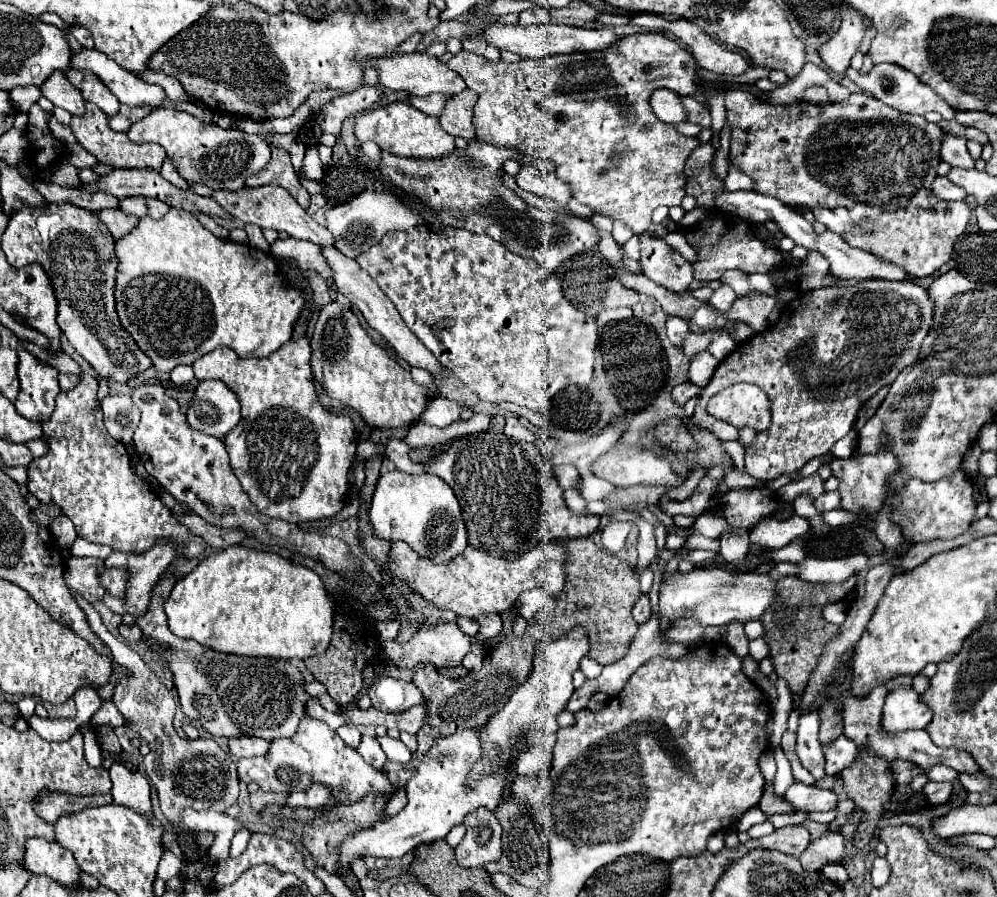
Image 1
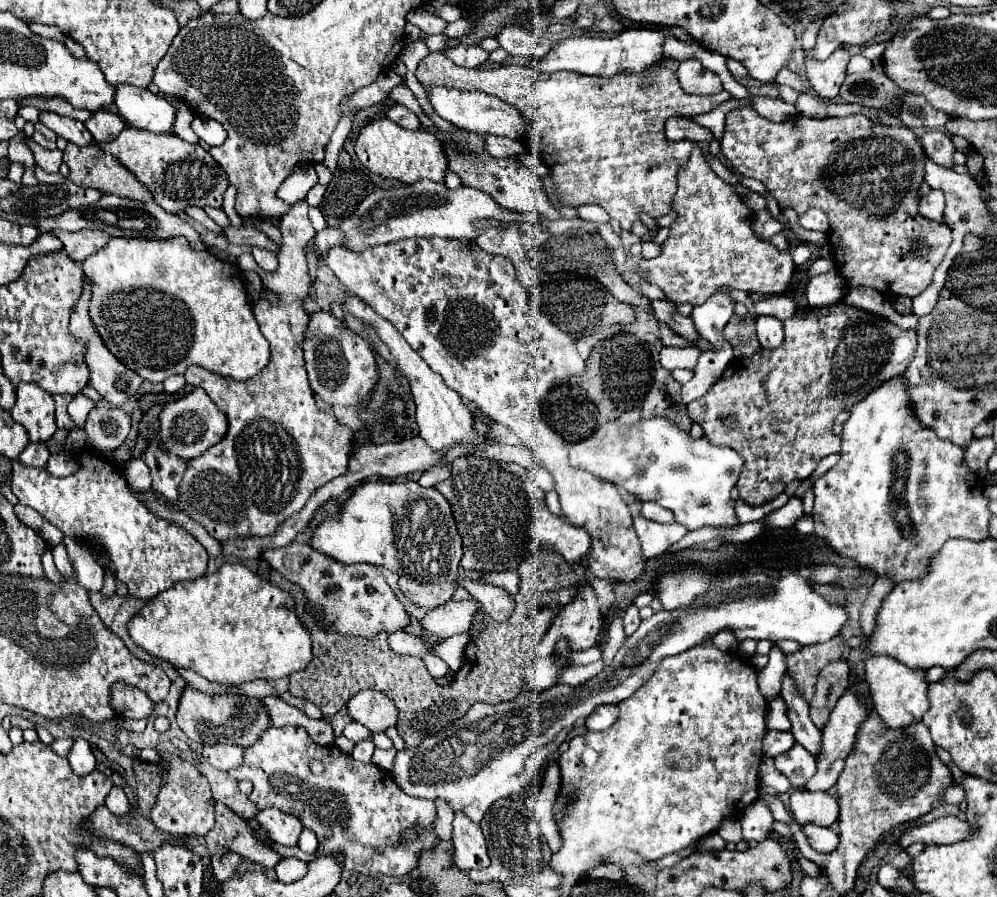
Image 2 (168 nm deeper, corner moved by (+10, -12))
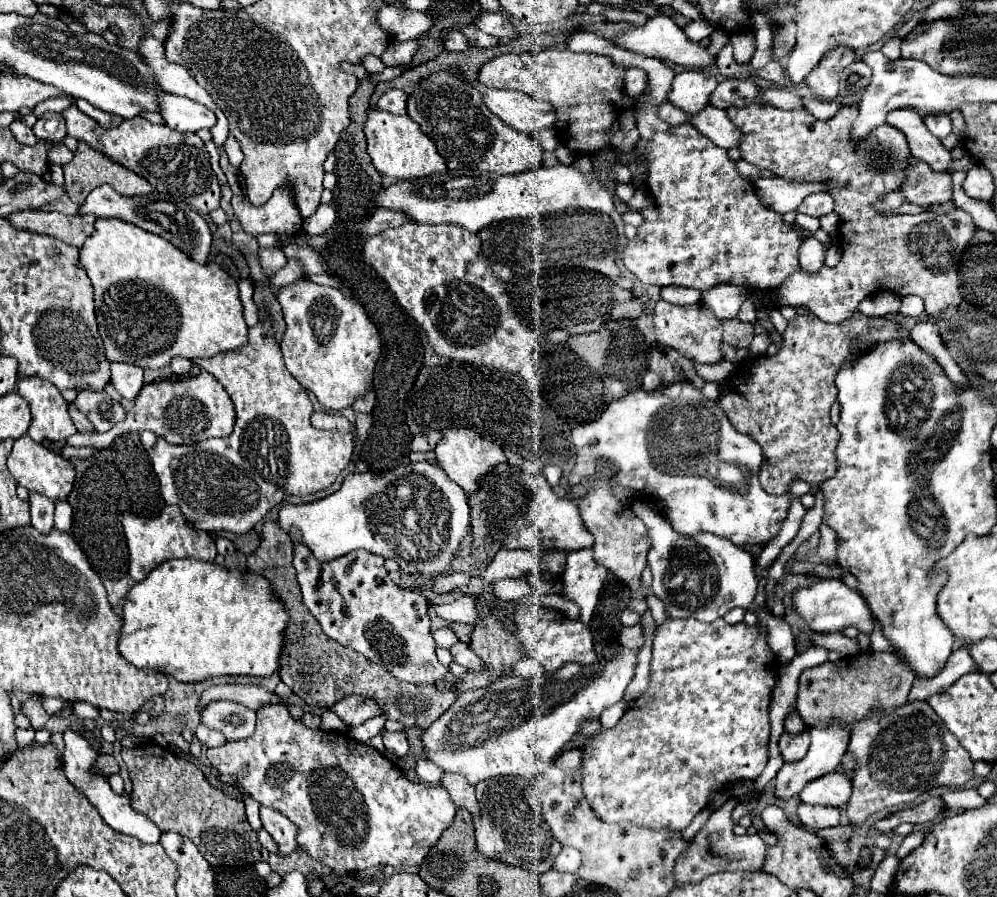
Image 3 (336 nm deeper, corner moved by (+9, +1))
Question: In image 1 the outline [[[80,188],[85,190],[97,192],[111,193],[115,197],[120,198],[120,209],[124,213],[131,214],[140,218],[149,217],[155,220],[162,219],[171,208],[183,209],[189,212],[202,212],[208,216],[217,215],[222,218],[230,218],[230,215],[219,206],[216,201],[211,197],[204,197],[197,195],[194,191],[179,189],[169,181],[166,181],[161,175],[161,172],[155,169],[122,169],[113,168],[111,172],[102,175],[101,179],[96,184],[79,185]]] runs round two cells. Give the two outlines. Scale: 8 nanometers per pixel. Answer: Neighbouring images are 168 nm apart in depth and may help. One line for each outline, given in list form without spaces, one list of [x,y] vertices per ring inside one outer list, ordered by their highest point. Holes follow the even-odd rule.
[[[113,168],[111,172],[106,175],[102,175],[101,179],[96,182],[96,184],[91,185],[79,185],[80,188],[84,188],[85,190],[97,192],[107,192],[111,193],[118,198],[127,198],[127,197],[150,197],[155,198],[167,203],[172,208],[183,209],[184,211],[189,212],[202,212],[206,213],[208,216],[217,215],[222,218],[230,218],[230,215],[225,212],[219,206],[216,201],[214,201],[211,197],[204,197],[201,195],[197,195],[194,191],[179,189],[179,187],[175,187],[169,181],[166,181],[161,175],[161,172],[155,171],[155,169],[145,168],[145,169],[122,169],[122,168]]]
[[[150,197],[120,198],[120,209],[124,213],[140,218],[149,217],[155,220],[162,219],[172,207],[164,201]]]

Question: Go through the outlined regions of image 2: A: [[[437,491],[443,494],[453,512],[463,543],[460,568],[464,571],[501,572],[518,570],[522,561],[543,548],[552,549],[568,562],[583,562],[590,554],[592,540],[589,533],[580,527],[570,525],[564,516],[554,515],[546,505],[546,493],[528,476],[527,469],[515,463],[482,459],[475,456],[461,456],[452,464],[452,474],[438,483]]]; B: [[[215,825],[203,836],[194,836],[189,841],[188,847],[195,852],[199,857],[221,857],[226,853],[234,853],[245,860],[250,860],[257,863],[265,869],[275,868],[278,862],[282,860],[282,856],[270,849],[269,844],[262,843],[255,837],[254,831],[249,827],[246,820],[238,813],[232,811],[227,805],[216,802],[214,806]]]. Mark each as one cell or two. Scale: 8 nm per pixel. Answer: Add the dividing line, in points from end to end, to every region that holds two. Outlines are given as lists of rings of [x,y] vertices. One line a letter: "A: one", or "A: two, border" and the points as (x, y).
A: one
B: one

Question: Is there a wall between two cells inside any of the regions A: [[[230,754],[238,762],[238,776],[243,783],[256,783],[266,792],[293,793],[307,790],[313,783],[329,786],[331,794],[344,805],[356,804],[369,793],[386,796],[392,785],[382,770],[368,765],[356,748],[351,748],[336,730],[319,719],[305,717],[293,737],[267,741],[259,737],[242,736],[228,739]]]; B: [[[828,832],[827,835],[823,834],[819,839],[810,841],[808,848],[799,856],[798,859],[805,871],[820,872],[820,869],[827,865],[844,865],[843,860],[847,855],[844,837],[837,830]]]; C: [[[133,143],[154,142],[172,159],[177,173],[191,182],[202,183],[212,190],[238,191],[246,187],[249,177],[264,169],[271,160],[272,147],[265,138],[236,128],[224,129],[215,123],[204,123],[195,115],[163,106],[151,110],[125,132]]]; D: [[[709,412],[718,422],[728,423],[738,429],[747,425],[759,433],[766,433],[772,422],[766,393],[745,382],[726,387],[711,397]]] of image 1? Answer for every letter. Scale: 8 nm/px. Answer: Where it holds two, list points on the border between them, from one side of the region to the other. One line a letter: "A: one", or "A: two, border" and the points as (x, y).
A: two, border (270, 741), (268, 751), (263, 755), (241, 758), (237, 761)
B: one
C: one
D: one

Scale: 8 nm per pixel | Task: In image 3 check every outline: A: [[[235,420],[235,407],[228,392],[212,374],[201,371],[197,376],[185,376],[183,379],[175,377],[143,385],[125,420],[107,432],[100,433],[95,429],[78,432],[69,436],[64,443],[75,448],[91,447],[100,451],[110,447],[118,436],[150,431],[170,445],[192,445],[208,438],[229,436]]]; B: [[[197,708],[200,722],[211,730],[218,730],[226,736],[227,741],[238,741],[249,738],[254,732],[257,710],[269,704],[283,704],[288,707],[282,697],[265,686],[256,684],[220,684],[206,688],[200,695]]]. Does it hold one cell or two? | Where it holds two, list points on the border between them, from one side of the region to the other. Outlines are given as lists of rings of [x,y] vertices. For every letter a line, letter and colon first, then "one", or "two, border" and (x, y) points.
A: one
B: two, border (199, 709), (212, 700), (229, 699), (240, 701), (256, 711)

